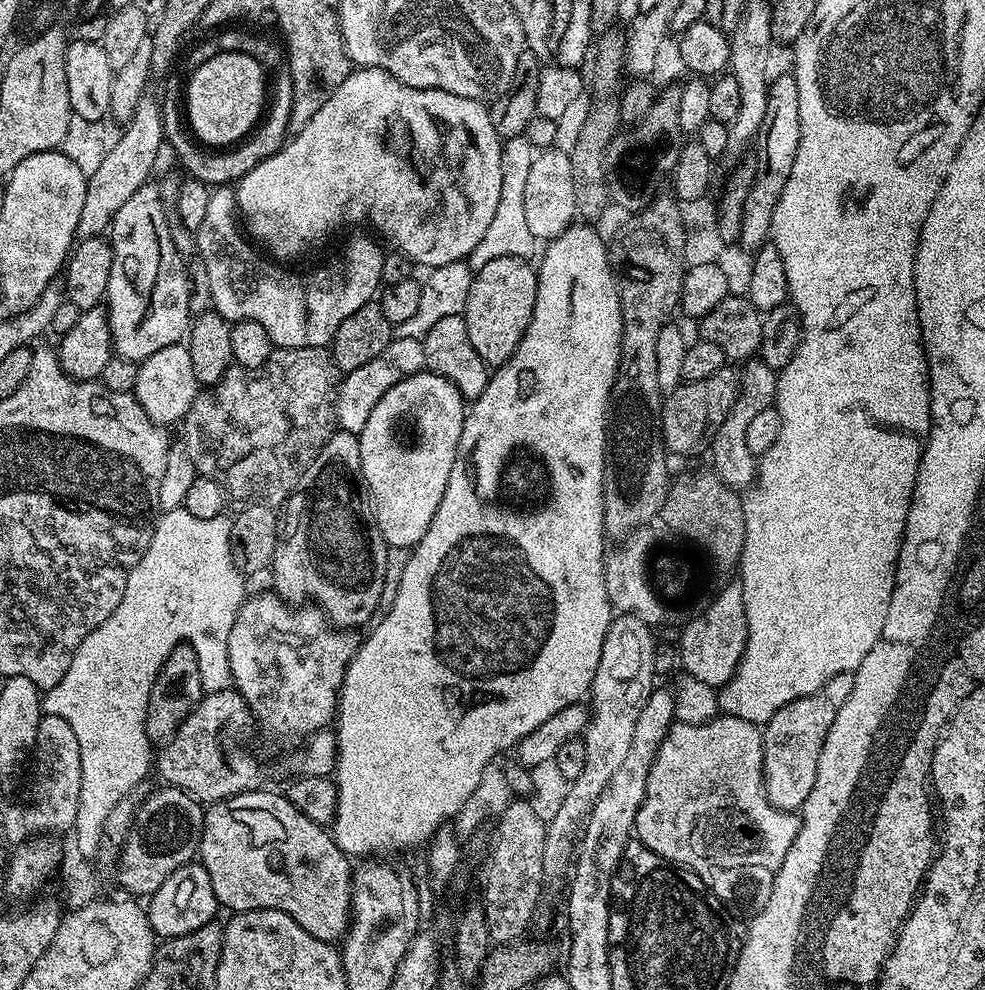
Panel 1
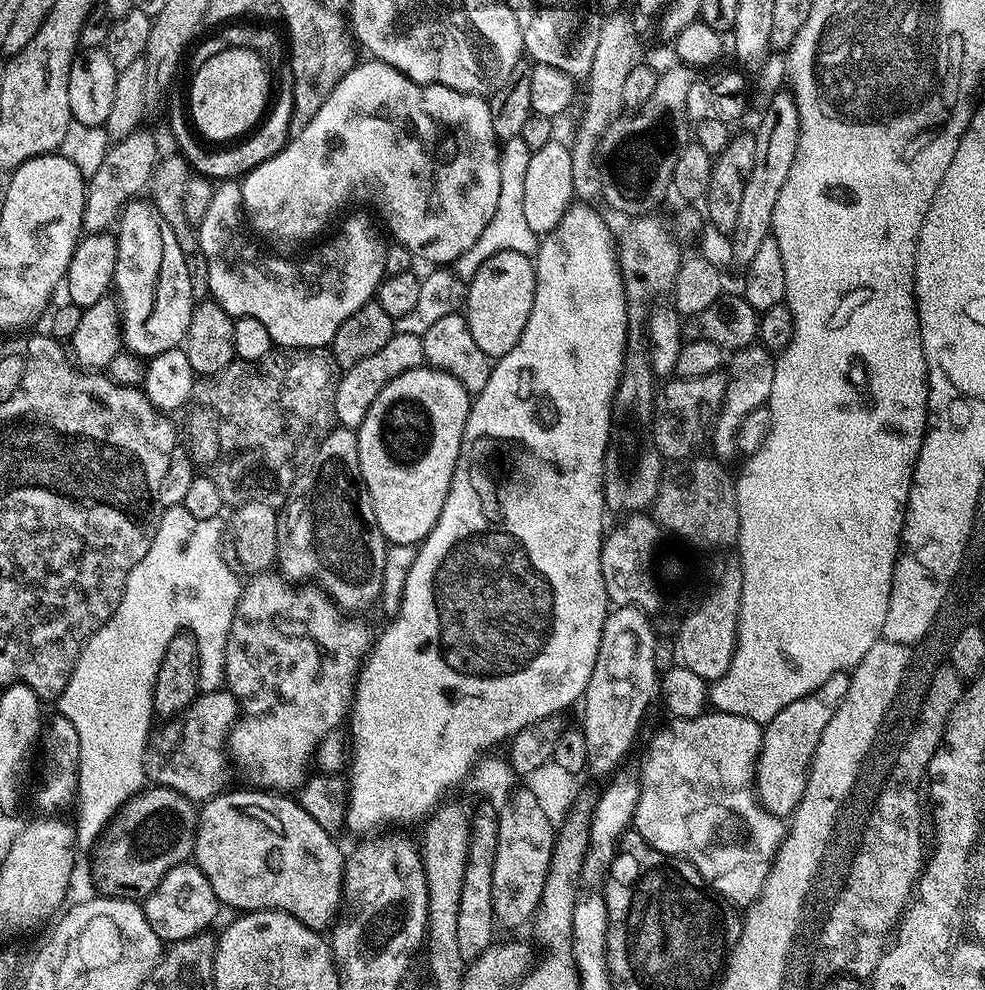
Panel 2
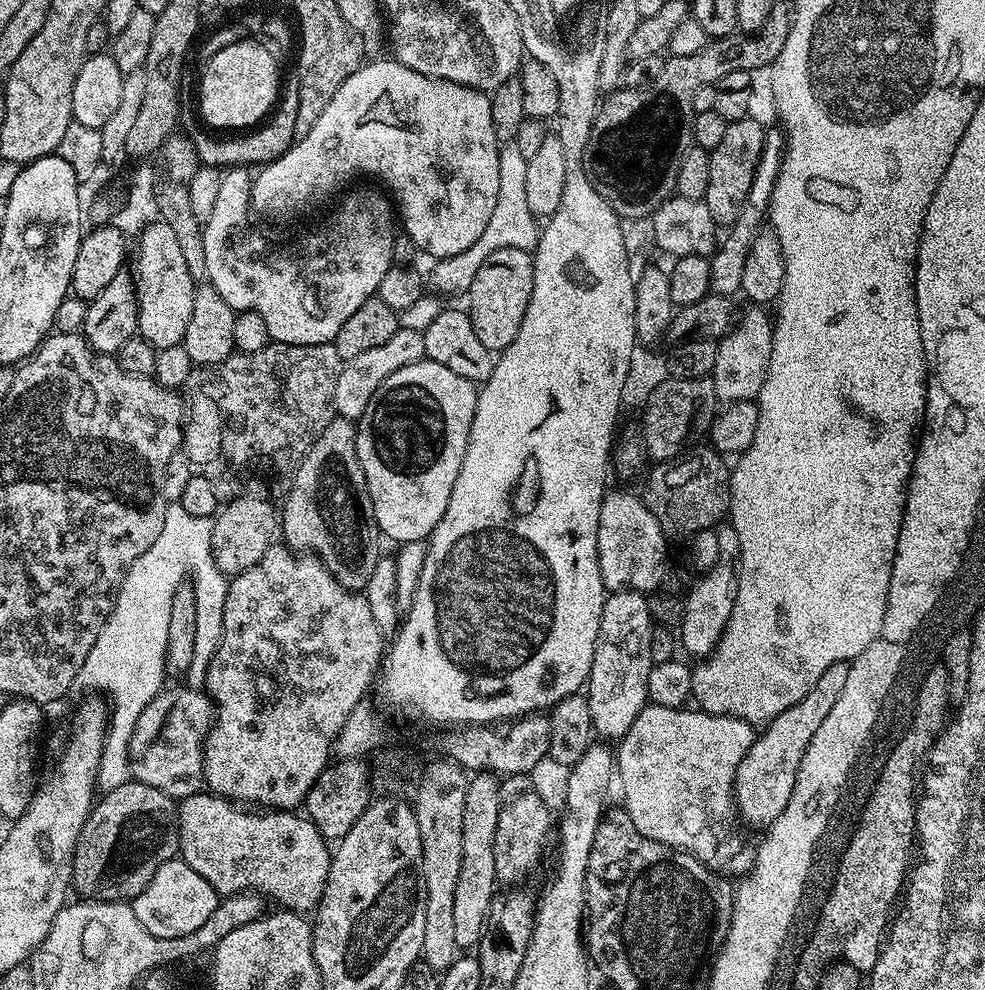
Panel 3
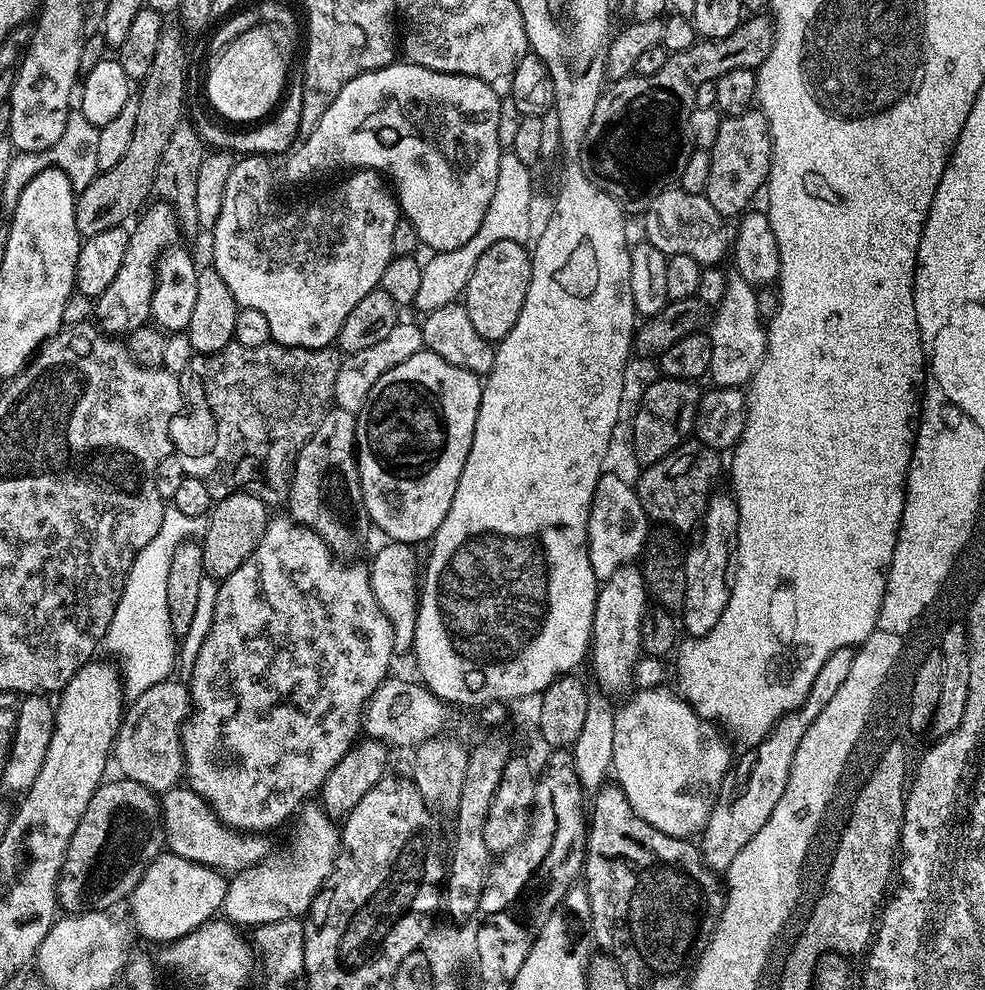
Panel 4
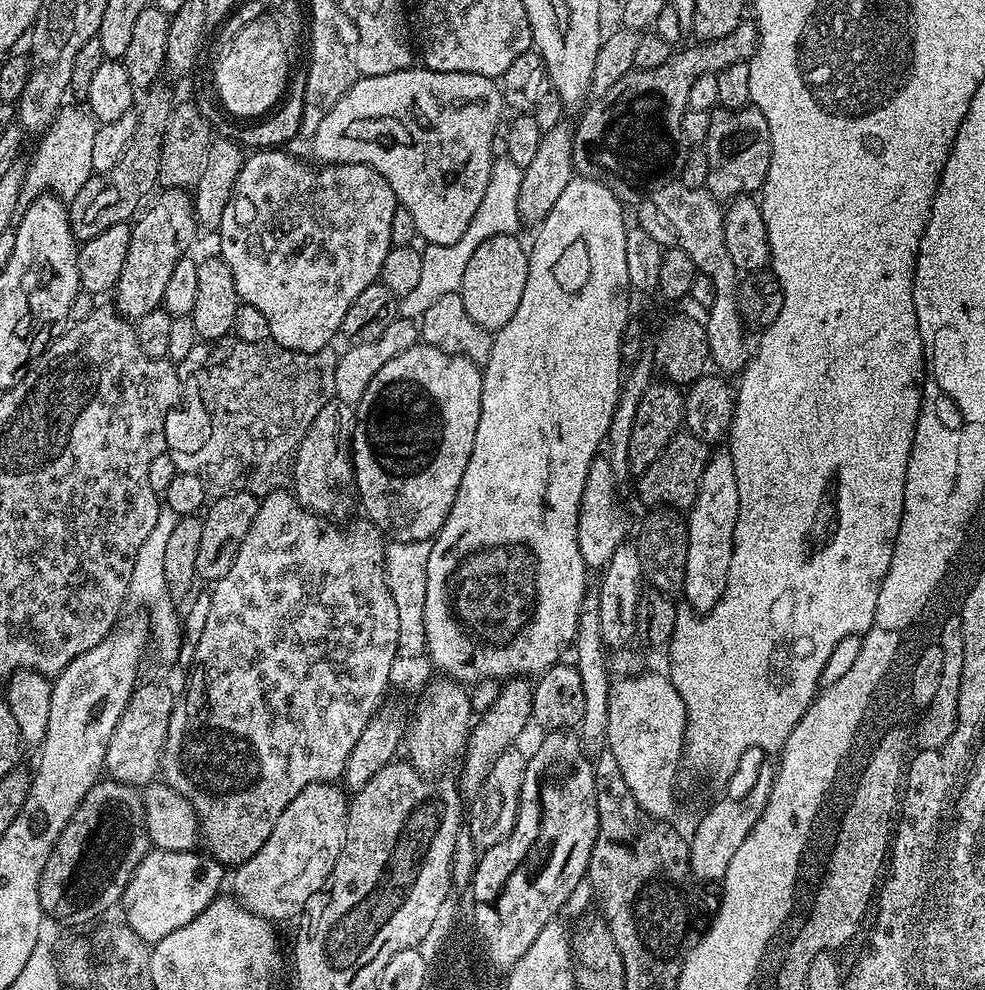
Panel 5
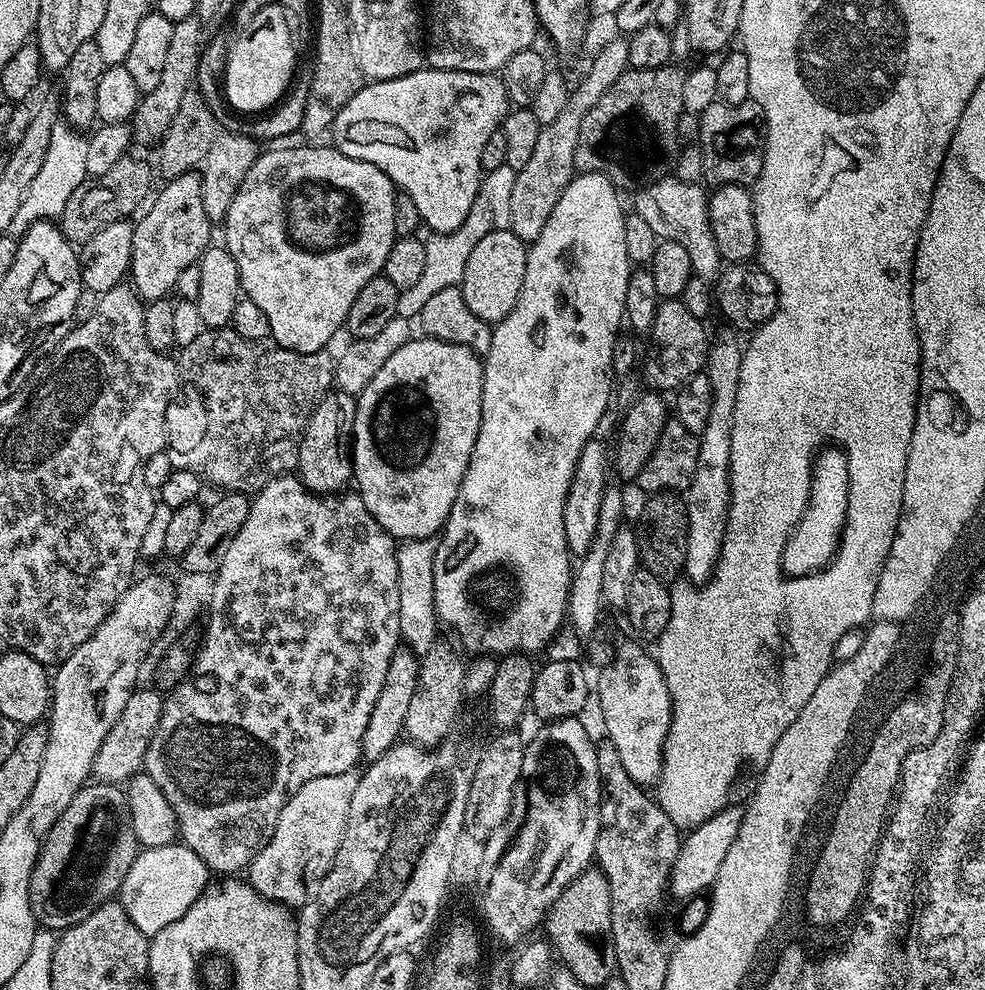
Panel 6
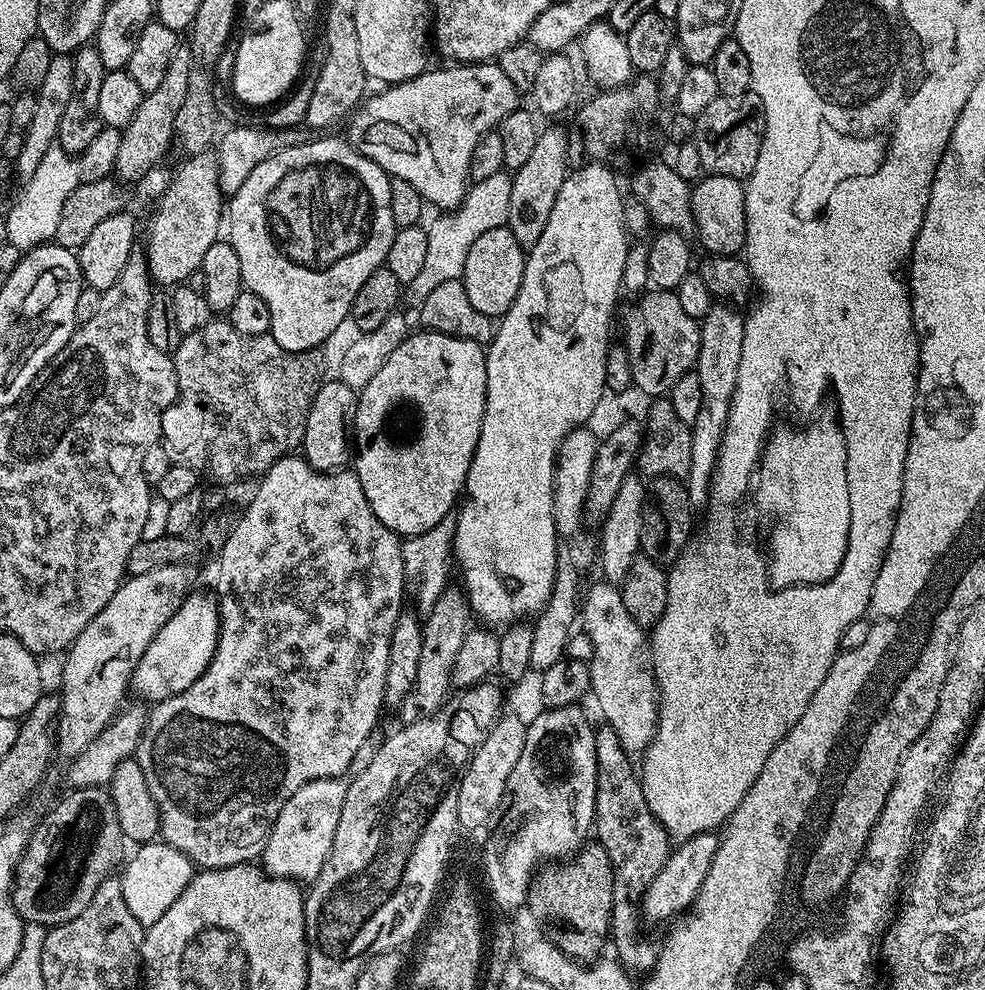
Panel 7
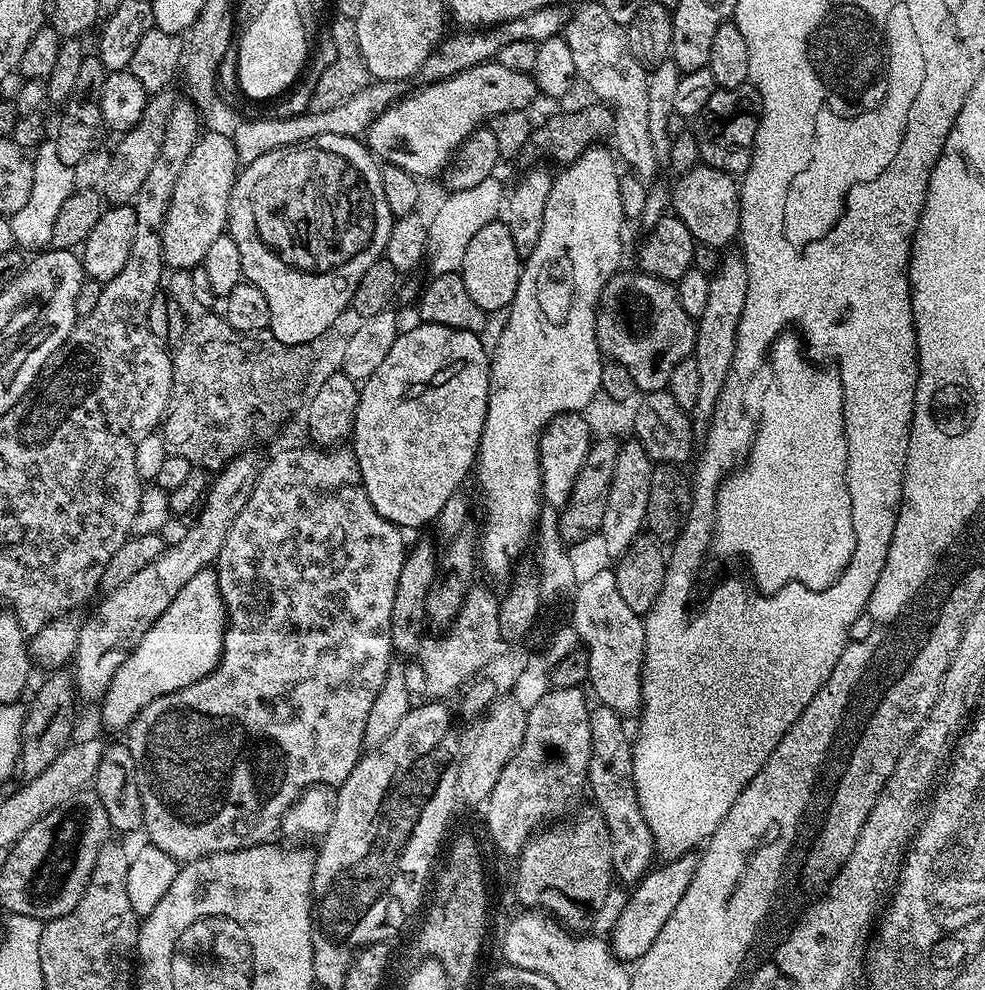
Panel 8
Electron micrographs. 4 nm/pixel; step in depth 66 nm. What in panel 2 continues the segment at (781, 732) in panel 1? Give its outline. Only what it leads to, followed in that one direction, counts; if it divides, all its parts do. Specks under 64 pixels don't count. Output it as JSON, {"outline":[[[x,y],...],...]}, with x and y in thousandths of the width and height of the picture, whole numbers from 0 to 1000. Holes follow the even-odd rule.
{"outline":[[[861,679],[846,681],[839,685],[830,697],[802,709],[798,717],[790,717],[781,731],[775,732],[776,744],[772,755],[772,765],[768,767],[765,799],[776,815],[784,824],[803,825],[818,796],[820,775],[824,772],[826,758],[835,745],[835,737],[843,733],[843,725],[855,713],[861,703]]]}

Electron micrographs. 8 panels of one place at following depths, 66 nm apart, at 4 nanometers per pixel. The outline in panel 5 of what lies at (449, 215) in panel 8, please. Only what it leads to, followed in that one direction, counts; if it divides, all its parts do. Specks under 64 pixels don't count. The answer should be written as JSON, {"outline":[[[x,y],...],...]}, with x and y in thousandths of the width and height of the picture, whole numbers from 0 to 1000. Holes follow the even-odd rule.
{"outline":[[[505,158],[499,163],[497,180],[493,186],[493,196],[489,196],[489,204],[483,206],[483,210],[475,219],[473,236],[465,240],[457,248],[448,246],[435,246],[428,254],[428,281],[421,293],[416,297],[405,300],[404,315],[411,323],[425,324],[428,317],[432,317],[442,303],[449,301],[452,297],[466,295],[469,289],[469,277],[473,277],[473,265],[477,265],[481,253],[493,244],[493,240],[503,238],[524,238],[530,223],[526,212],[526,198],[529,195],[531,170],[522,168],[515,158]]]}

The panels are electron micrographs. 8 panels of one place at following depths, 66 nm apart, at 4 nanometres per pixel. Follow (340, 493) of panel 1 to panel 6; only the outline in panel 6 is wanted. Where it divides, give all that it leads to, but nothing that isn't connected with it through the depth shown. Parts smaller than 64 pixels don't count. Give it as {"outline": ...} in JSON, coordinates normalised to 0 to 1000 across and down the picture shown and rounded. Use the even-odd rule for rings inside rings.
{"outline":[[[334,394],[315,418],[305,447],[303,480],[316,497],[341,499],[354,492],[357,480],[357,435],[361,421],[361,401]]]}

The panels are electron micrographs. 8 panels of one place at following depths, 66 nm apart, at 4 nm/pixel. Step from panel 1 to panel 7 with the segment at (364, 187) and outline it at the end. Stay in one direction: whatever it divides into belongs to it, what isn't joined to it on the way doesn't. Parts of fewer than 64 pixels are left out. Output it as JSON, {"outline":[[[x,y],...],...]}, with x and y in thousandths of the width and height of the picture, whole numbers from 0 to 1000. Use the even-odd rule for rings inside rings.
{"outline":[[[488,63],[485,65],[464,64],[451,67],[444,73],[431,71],[427,77],[421,77],[407,85],[391,88],[383,97],[375,96],[352,122],[351,140],[358,149],[362,149],[372,160],[393,174],[395,179],[416,184],[420,192],[443,212],[464,210],[475,195],[479,177],[479,161],[485,143],[494,133],[501,132],[514,115],[525,112],[524,105],[530,100],[529,94],[510,75],[507,64]]]}

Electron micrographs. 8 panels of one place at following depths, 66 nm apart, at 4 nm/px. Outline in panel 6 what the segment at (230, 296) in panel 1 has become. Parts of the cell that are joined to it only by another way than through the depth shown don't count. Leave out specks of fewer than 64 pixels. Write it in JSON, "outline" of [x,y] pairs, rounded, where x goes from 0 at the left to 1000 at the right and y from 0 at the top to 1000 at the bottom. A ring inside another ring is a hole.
{"outline":[[[306,147],[304,149],[277,148],[277,154],[265,153],[264,159],[254,168],[250,180],[244,189],[244,195],[234,204],[234,212],[225,224],[227,230],[227,242],[231,255],[242,265],[244,274],[244,289],[247,298],[256,303],[270,316],[270,322],[274,325],[276,334],[275,342],[287,352],[293,352],[299,356],[323,356],[334,351],[337,338],[350,330],[355,309],[359,309],[359,301],[363,301],[363,293],[376,285],[376,281],[387,278],[390,274],[390,266],[396,257],[398,246],[404,241],[400,232],[400,220],[402,219],[402,195],[397,180],[391,174],[384,172],[376,164],[368,164],[363,160],[355,160],[347,156],[340,147],[332,147],[325,154],[325,198],[321,198],[321,154],[320,148]]]}

